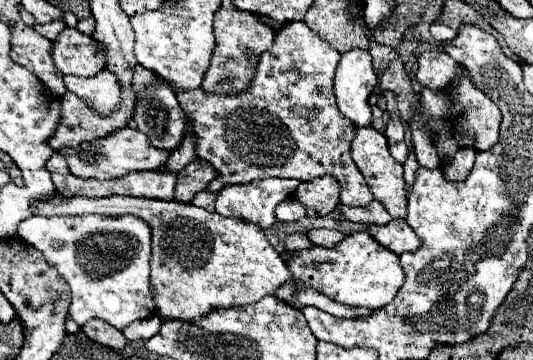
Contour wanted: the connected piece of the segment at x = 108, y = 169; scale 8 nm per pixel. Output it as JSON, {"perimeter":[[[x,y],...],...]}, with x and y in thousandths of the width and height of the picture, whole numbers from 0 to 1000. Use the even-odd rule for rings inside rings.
{"perimeter":[[[244,353],[221,358],[218,369],[210,369],[210,381],[195,381],[191,392],[158,397],[135,414],[113,414],[109,425],[128,447],[131,481],[150,497],[218,497],[248,475],[296,469],[315,442],[315,425],[308,425],[308,414],[293,414],[278,403],[278,381],[270,381],[270,369],[263,369],[259,358],[244,358]]]}

